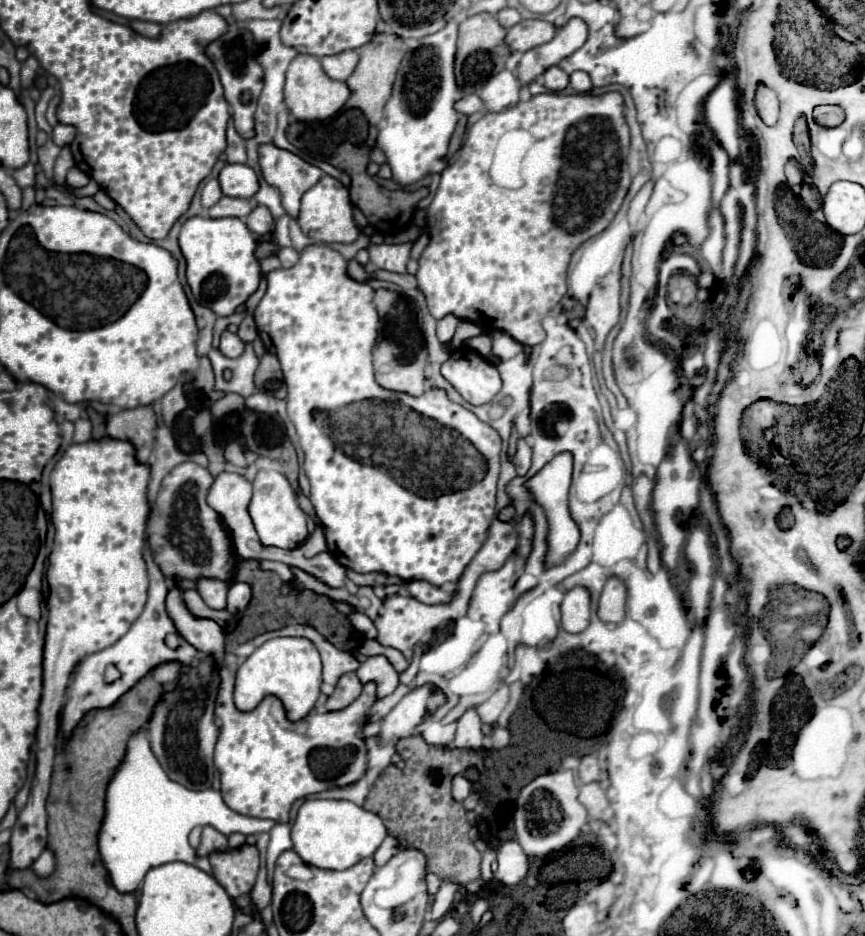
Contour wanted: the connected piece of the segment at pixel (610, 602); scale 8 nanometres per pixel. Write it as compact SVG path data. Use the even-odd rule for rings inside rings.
M609 578L599 598L599 618L603 622L621 622L625 618L625 584L619 578Z

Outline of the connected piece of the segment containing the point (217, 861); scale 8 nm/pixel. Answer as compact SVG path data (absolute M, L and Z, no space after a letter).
M243 844L235 850L227 848L209 854L213 866L213 876L227 890L227 894L249 894L257 872L259 872L259 852L255 846Z

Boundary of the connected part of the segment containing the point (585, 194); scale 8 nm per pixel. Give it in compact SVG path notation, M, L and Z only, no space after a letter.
M607 92L601 96L589 96L589 94L537 94L527 102L519 102L513 108L507 108L497 114L485 114L481 120L477 120L469 132L467 138L459 150L457 160L453 160L443 172L441 182L435 192L435 198L431 206L427 208L427 232L431 236L427 248L423 250L419 258L419 270L415 274L417 286L421 292L425 292L427 308L435 320L445 318L447 314L455 314L459 320L469 320L475 324L483 324L487 330L501 330L515 338L523 346L535 346L541 344L545 338L545 330L541 328L541 318L565 296L565 272L571 258L571 252L583 244L587 238L599 234L609 226L613 216L617 214L629 184L631 174L627 166L627 152L629 152L629 126L623 116L623 96L619 92Z

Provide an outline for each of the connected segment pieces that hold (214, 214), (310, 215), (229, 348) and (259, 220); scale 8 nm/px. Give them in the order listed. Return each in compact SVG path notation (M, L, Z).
M223 196L215 206L211 206L207 210L207 214L211 218L225 218L225 216L237 216L237 218L245 218L251 212L251 202L245 198L231 198L231 196Z
M323 176L313 188L309 188L301 198L301 214L299 214L301 230L317 242L333 244L333 242L355 242L359 236L359 228L353 220L353 206L349 200L349 190L335 178Z
M225 330L221 334L221 342L219 342L219 352L227 358L237 358L243 352L243 342L239 340L237 334Z
M257 206L257 208L253 208L253 212L245 218L245 224L247 224L247 228L249 228L253 234L263 236L263 234L271 232L271 228L273 228L273 216L271 216L271 212L269 212L265 206Z

